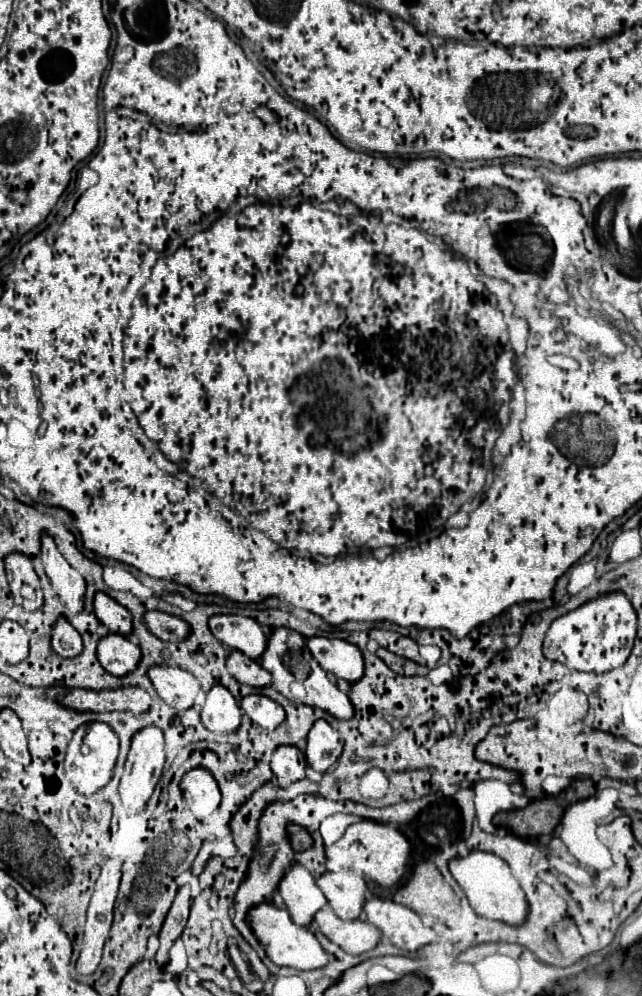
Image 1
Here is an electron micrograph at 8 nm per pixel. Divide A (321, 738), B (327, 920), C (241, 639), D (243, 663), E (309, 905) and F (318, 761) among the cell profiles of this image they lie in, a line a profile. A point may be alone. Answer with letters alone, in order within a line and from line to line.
A F
B
C
D
E

